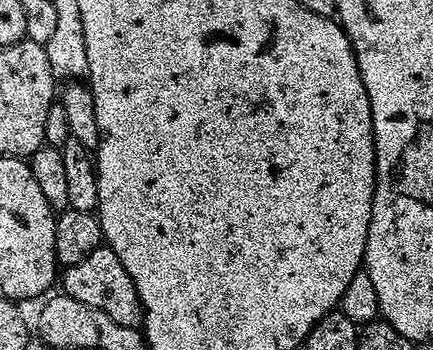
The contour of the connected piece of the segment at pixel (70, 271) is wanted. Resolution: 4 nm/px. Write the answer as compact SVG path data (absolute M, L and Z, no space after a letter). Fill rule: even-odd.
M107 245L95 248L95 252L91 252L91 256L86 256L84 260L79 260L79 264L64 267L59 286L69 297L79 300L79 304L107 312L115 324L140 327L144 323L145 309L141 307L135 280L127 276L127 268L123 268L119 256L115 256L115 252Z

